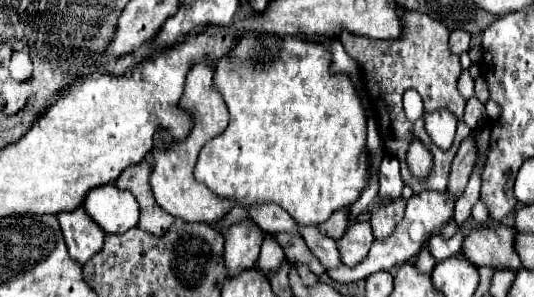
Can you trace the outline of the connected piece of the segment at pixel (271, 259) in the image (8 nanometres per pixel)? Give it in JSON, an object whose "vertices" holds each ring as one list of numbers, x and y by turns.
{"vertices":[[274,235,264,237,264,245,262,245,262,251,258,257,258,267,262,269,262,273,268,275,270,271,278,269,282,265,282,261,284,261,284,251,278,245,278,241,274,239]]}

